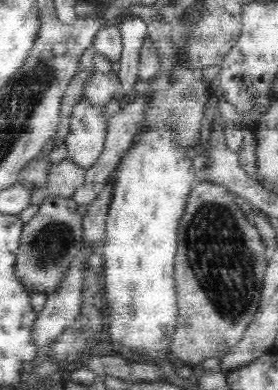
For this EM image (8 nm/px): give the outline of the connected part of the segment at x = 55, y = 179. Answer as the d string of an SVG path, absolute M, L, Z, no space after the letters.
M65 159L48 169L45 187L50 195L69 197L83 185L86 171L87 169L72 160Z

